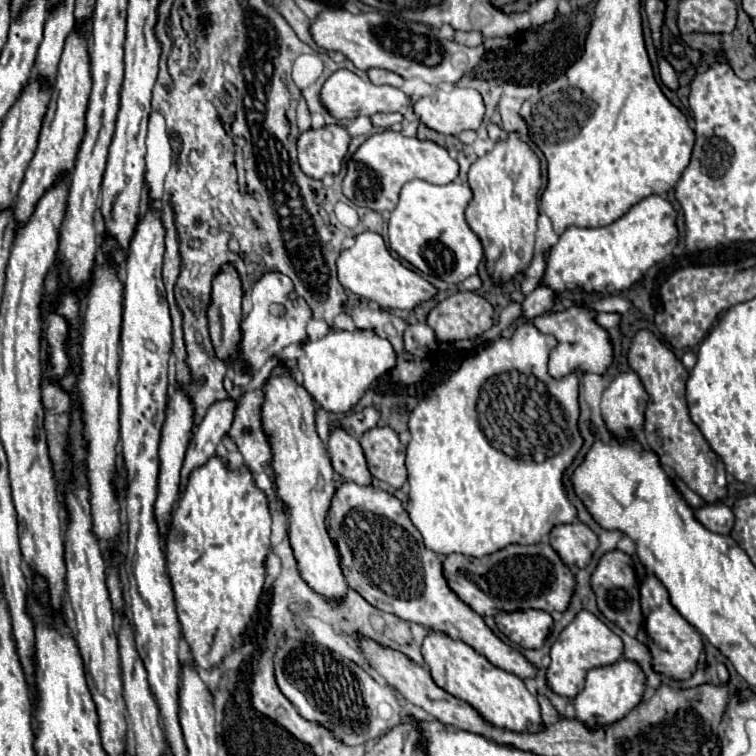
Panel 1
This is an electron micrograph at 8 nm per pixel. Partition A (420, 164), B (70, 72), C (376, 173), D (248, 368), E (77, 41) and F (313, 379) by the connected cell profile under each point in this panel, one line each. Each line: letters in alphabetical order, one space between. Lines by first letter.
A C
B E
D
F

